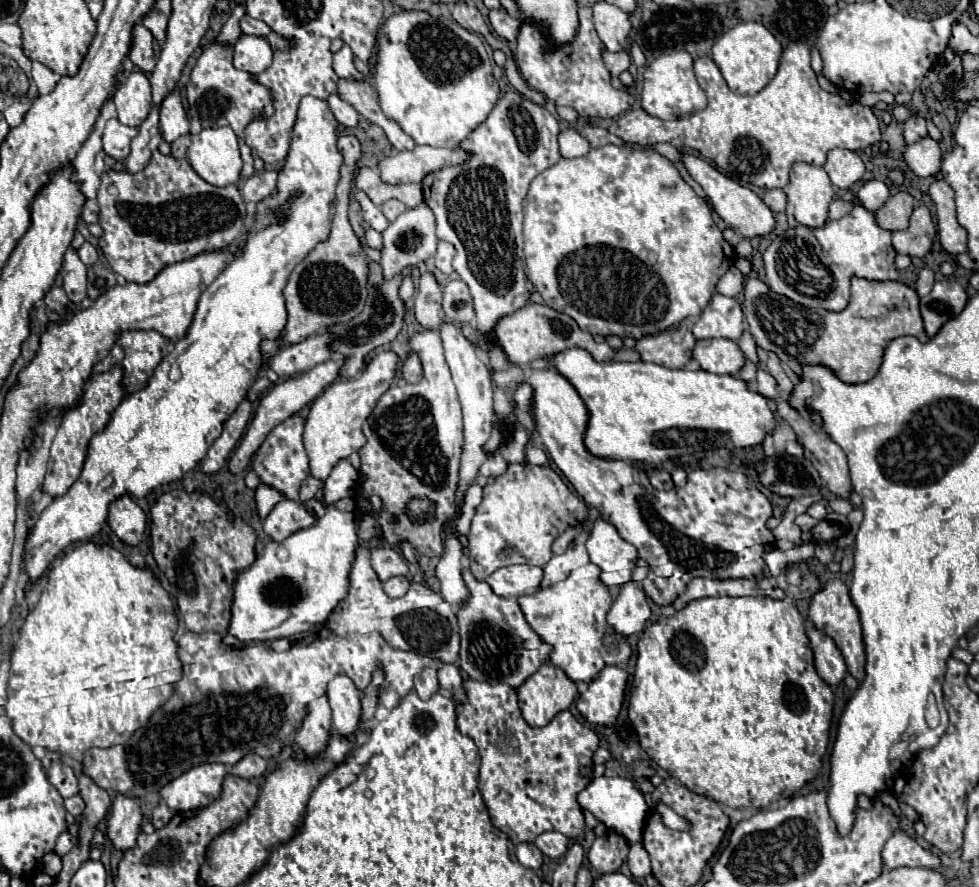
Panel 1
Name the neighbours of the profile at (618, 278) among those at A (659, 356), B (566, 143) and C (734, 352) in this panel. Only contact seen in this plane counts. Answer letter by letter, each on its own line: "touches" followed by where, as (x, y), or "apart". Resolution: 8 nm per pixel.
A: touches (655, 334)
B: touches (577, 156)
C: apart

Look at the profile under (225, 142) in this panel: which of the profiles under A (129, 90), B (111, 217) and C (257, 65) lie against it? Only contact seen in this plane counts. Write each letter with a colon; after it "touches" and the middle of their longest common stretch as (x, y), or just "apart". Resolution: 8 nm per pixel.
A: apart
B: touches (206, 180)
C: apart

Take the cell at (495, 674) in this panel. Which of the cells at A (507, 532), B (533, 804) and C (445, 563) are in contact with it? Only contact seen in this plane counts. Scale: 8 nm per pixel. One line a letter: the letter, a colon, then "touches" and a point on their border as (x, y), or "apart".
A: touches (472, 573)
B: touches (493, 683)
C: touches (465, 585)

